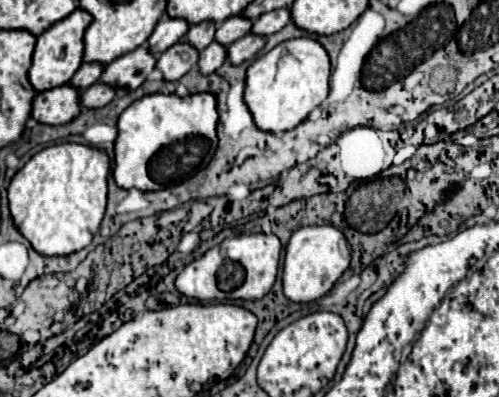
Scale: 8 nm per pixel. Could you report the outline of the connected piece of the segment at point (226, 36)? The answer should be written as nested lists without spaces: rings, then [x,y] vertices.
[[[230,16],[228,20],[224,20],[218,30],[216,30],[216,40],[224,46],[230,46],[232,42],[240,40],[242,36],[246,36],[252,30],[254,20],[246,18],[246,16]]]

